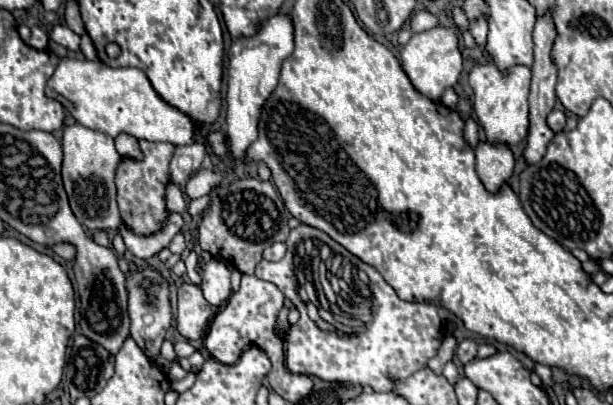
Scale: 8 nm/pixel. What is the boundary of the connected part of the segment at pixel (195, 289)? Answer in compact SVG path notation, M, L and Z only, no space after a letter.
M184 282L178 288L178 314L176 314L178 332L188 340L196 340L204 334L212 318L214 318L214 310L204 300L200 286L192 282Z

